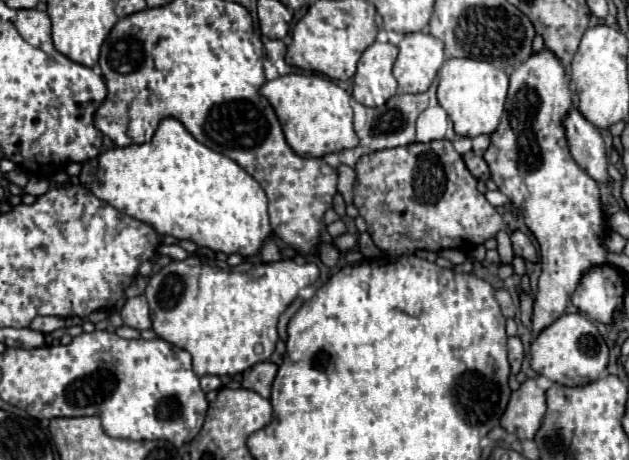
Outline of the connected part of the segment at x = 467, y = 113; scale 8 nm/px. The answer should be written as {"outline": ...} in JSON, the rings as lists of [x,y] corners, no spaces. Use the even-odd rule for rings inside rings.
{"outline":[[[449,58],[439,70],[437,100],[449,114],[457,136],[475,138],[479,134],[493,134],[505,112],[509,76],[489,62],[473,58]]]}

